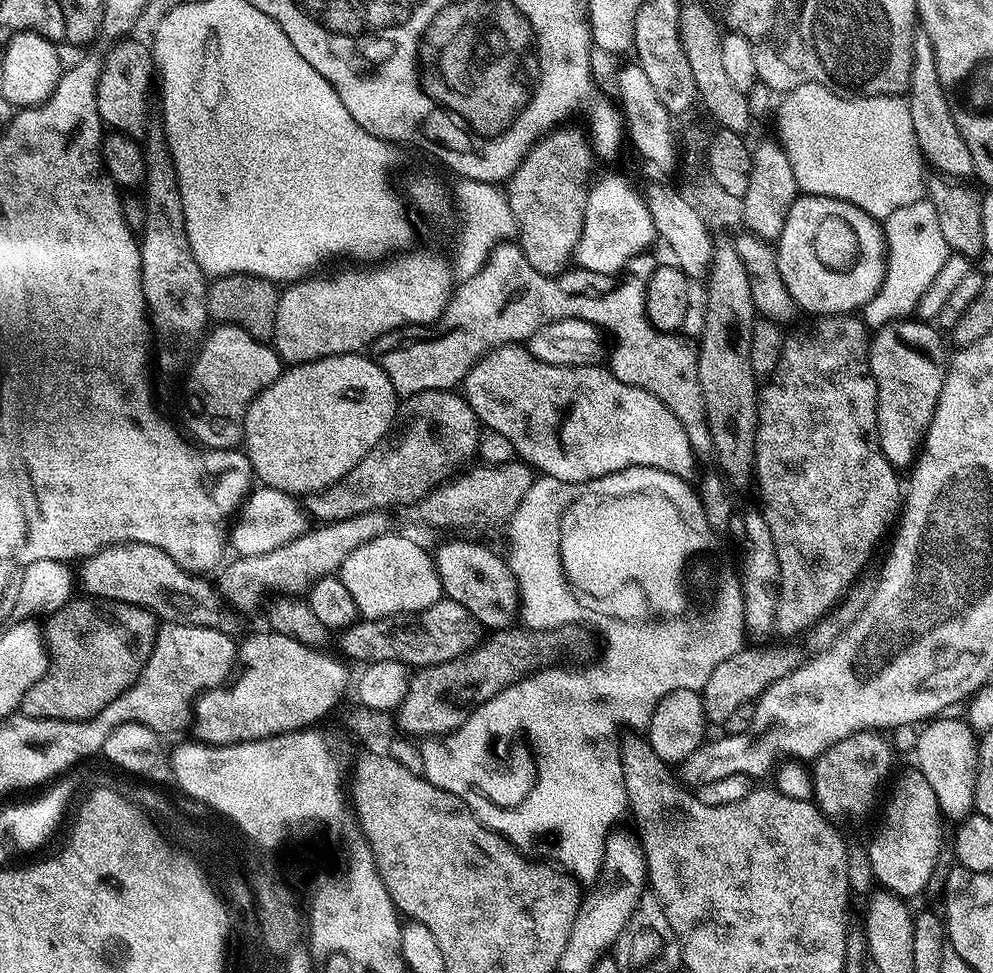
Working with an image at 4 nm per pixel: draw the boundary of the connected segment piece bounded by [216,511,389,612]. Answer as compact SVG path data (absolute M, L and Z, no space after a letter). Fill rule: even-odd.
M383 511L360 513L347 520L336 520L334 523L316 526L318 528L313 527L296 540L272 552L237 555L232 562L227 561L221 567L220 576L216 578L217 587L225 603L240 612L252 612L261 603L262 606L270 590L279 590L277 593L282 596L305 595L322 577L337 573L342 562L350 558L350 554L354 554L358 546L366 546L366 542L385 535L389 531L386 516Z

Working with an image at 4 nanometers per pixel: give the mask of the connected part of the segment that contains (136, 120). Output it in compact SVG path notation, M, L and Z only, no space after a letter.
M124 38L119 41L118 47L112 46L105 58L104 64L100 68L100 78L96 81L96 101L100 111L101 121L109 129L120 132L127 132L129 135L139 137L145 131L149 123L148 117L148 91L152 88L152 70L154 74L154 61L152 59L152 50L147 43L139 44L133 38Z

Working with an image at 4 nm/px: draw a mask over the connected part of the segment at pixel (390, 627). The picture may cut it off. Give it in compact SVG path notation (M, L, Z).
M442 598L434 606L430 606L420 613L404 613L384 616L382 619L358 620L351 627L343 629L341 636L340 644L345 654L354 660L362 661L362 664L374 661L398 661L409 668L421 668L452 661L478 647L484 638L484 629L462 604Z

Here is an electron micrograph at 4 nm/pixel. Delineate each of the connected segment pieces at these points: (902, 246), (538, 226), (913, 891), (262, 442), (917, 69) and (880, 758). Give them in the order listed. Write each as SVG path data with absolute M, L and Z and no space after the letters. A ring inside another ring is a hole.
M927 199L894 210L883 221L882 231L886 247L883 285L874 299L862 309L865 325L874 330L911 315L948 257L948 249L938 229L934 206Z
M557 127L547 136L540 137L506 181L506 195L510 202L510 210L516 219L520 249L524 251L526 262L530 262L530 266L534 266L538 274L547 276L559 276L573 263L586 218L586 202L590 187L588 166L592 160L594 161L594 154L585 137L583 140L574 129L568 127Z
M919 770L911 771L902 773L893 782L888 805L884 808L884 817L880 820L880 829L877 830L872 844L867 845L875 883L881 889L901 898L916 896L927 889L931 870L942 847L942 810L938 806L938 798L934 798L934 790L930 790L930 782L926 782L924 775Z
M347 352L314 362L285 367L277 380L250 402L244 419L243 451L252 464L255 479L263 487L304 498L328 488L350 474L362 458L374 450L392 427L398 397L390 378L368 354Z
M920 34L912 42L912 73L906 89L906 99L910 110L910 122L913 123L914 138L920 148L920 155L929 165L939 160L965 159L967 152L961 142L960 132L949 114L948 102L938 80L932 43L927 36ZM929 160L929 161L928 161Z
M872 730L856 732L816 758L812 766L813 797L826 816L858 816L873 806L876 792L892 766L892 752L880 736Z

